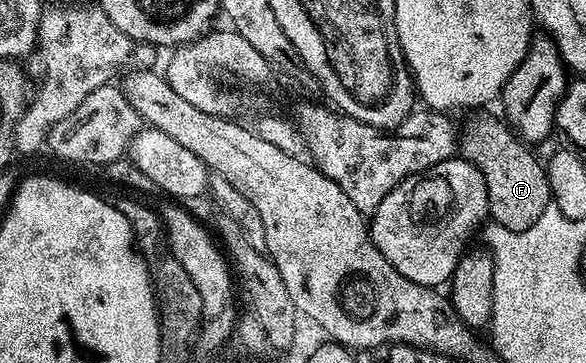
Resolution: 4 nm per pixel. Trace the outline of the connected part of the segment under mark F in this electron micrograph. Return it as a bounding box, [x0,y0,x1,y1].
[461,114,552,234]

